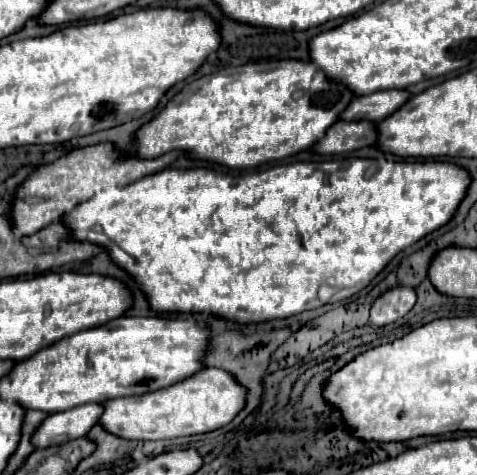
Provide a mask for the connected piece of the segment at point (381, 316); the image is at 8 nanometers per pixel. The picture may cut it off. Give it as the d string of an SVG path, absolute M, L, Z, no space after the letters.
M396 285L384 295L380 295L370 309L370 323L372 325L388 325L396 319L402 319L416 303L416 289L406 285Z

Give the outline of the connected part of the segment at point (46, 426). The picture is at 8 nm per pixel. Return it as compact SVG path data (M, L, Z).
M94 403L82 405L78 409L68 409L62 413L52 413L34 431L32 445L34 449L46 449L78 437L86 437L86 433L98 423L100 415L102 415L102 405Z

